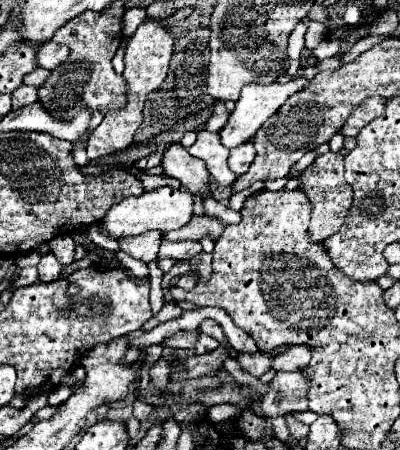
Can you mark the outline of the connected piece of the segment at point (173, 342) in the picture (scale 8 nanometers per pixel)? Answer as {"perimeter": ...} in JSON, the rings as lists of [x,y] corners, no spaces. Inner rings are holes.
{"perimeter":[[[178,332],[174,334],[172,338],[164,340],[162,344],[164,346],[170,346],[170,348],[194,348],[194,342],[196,342],[196,336],[198,332]]]}

